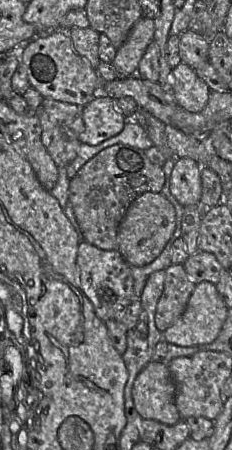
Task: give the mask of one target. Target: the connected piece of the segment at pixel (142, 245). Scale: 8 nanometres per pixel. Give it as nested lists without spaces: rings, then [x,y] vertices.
[[[145,192],[131,203],[119,225],[119,252],[130,266],[146,266],[162,253],[175,228],[173,204],[161,192]]]

